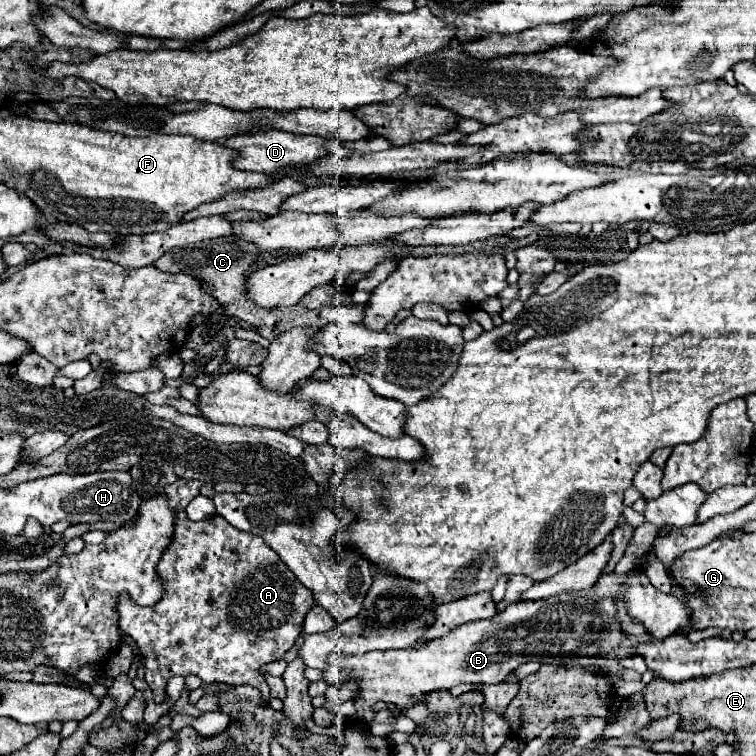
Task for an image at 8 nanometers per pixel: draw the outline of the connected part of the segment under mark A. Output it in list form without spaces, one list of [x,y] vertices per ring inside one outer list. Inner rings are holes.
[[[185,513],[177,515],[173,541],[157,565],[157,575],[163,585],[163,597],[153,607],[129,603],[127,595],[119,597],[119,627],[131,635],[141,649],[145,681],[153,689],[155,701],[163,701],[169,677],[197,675],[205,683],[253,685],[261,691],[263,701],[267,703],[269,687],[265,679],[261,679],[261,667],[283,659],[283,655],[295,645],[295,639],[303,631],[305,615],[315,605],[313,593],[295,579],[289,567],[259,535],[239,531],[219,515],[199,523],[189,521]]]

